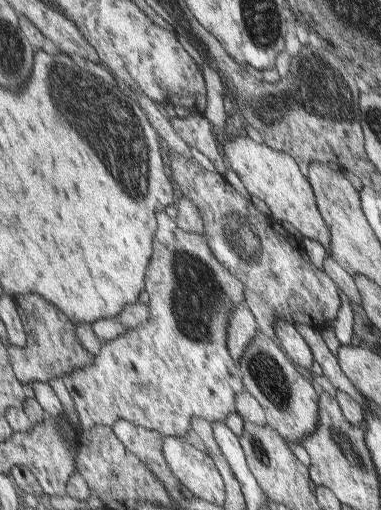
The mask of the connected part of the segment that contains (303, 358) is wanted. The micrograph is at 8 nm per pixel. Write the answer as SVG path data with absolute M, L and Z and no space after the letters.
M277 321L275 329L280 338L280 345L282 345L282 349L286 350L289 361L310 373L313 354L304 342L302 335L297 331L296 325Z

